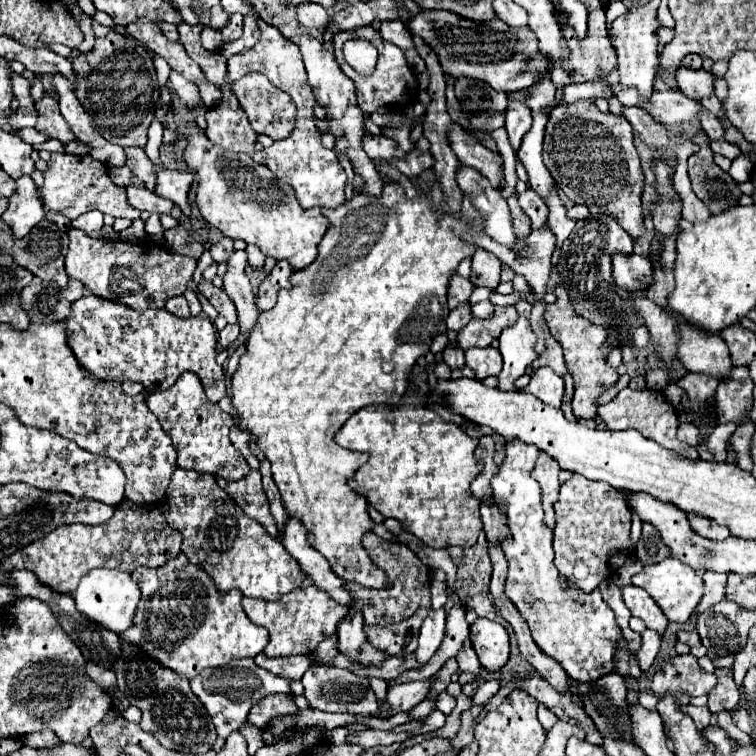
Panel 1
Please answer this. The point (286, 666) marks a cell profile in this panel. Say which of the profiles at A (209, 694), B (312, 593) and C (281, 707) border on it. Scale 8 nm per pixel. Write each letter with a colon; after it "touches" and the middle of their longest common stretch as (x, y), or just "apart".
A: touches (269, 671)
B: touches (284, 656)
C: apart

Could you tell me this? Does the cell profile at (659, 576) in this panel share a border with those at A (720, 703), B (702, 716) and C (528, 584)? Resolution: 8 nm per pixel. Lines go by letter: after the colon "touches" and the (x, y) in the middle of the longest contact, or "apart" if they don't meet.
A: apart
B: apart
C: apart

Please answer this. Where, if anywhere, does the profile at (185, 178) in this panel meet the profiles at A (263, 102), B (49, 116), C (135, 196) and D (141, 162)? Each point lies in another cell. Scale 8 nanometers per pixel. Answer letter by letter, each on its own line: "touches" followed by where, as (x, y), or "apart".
A: apart
B: apart
C: touches (165, 198)
D: touches (155, 180)

